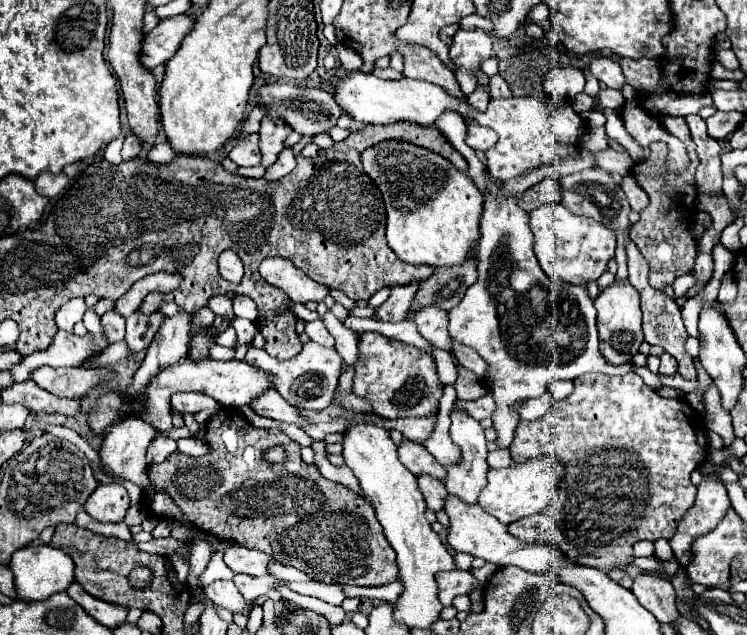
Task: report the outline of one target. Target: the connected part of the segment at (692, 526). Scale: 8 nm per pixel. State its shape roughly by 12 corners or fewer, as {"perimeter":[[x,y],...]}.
{"perimeter":[[702,480],[694,506],[670,546],[688,564],[692,542],[712,532],[730,508],[726,486]]}

